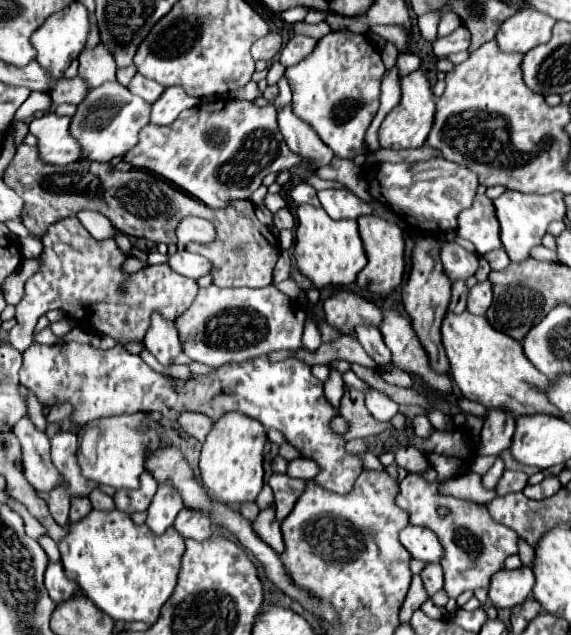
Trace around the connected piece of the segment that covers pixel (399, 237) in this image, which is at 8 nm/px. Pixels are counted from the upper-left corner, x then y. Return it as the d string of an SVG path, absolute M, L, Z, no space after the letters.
M365 215L357 219L359 223L359 235L363 239L363 247L367 253L369 263L363 267L363 271L357 275L357 285L379 295L391 293L401 281L403 281L403 271L405 271L405 241L403 233L397 223L381 219L379 215Z

